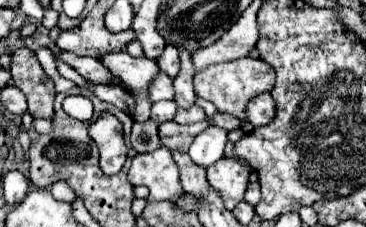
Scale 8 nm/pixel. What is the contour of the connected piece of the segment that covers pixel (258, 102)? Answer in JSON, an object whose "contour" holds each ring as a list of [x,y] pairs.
{"contour":[[[256,94],[256,98],[252,98],[252,102],[248,102],[248,122],[252,122],[254,126],[262,126],[268,124],[274,118],[274,98],[270,94]]]}

